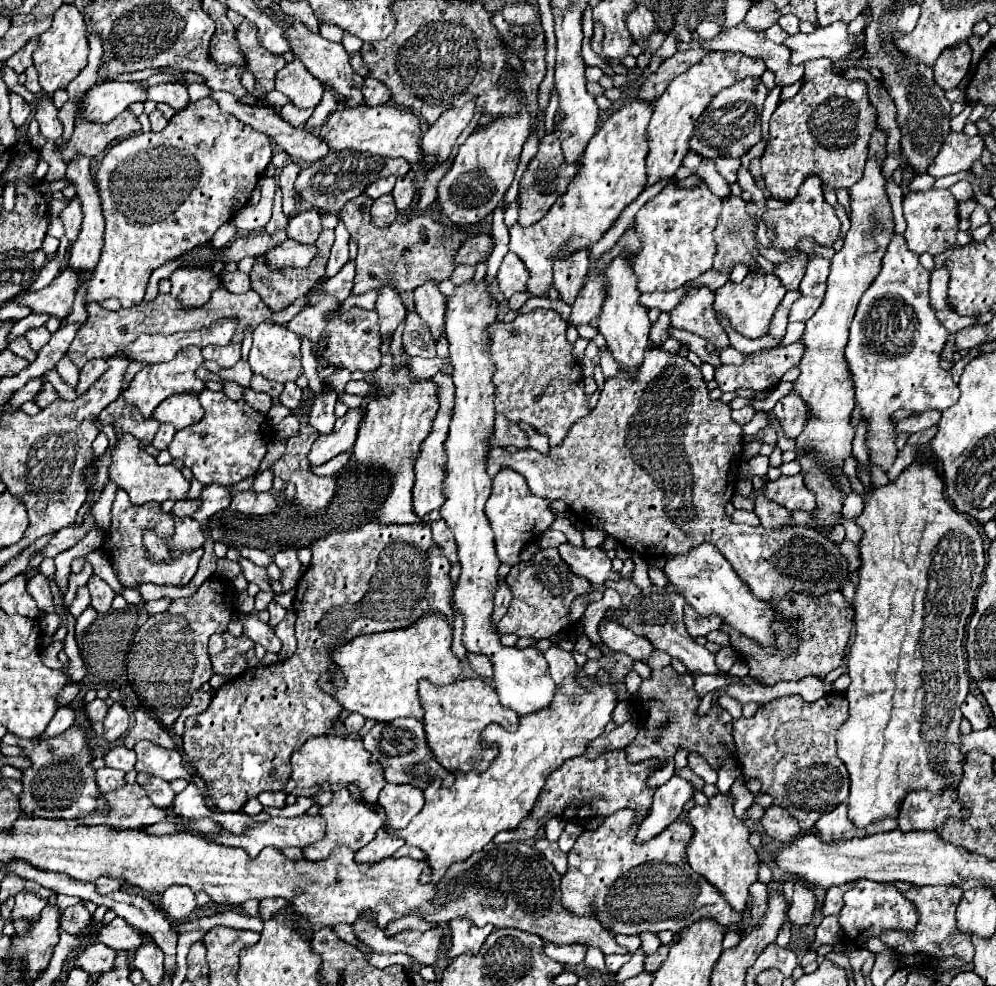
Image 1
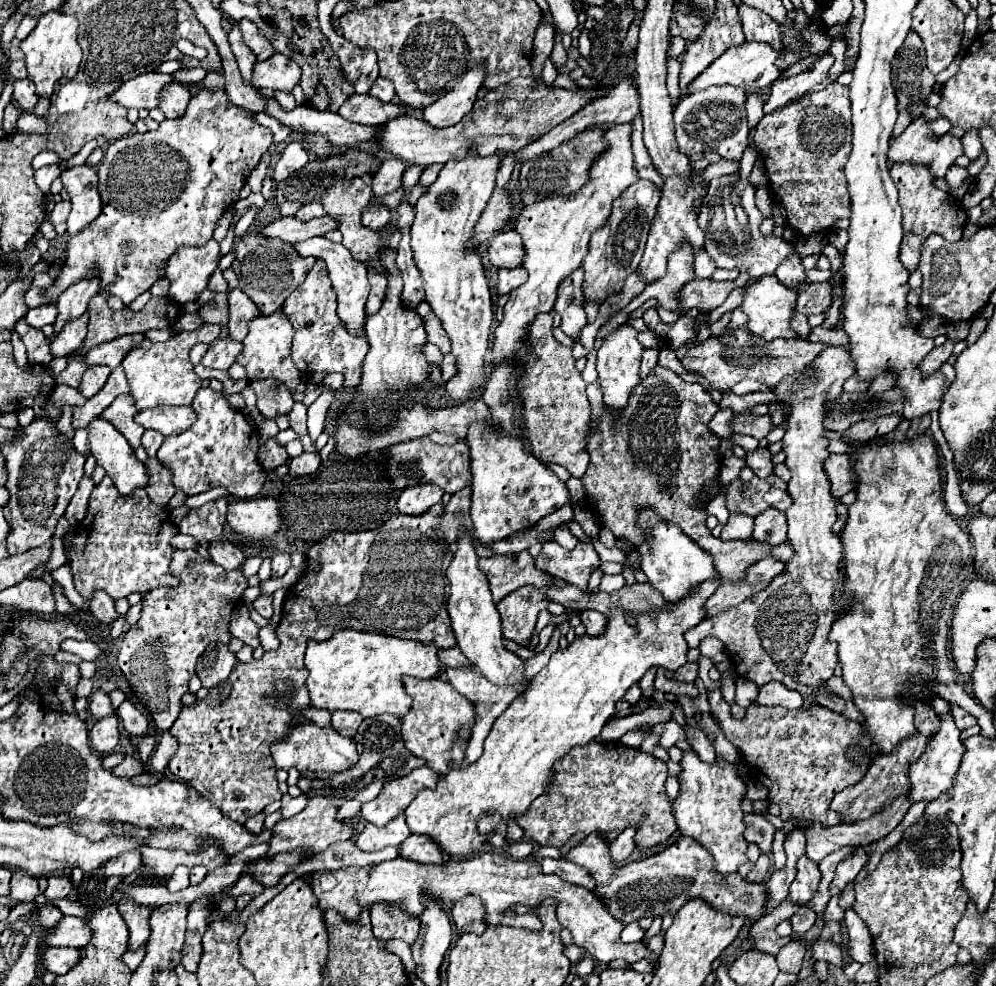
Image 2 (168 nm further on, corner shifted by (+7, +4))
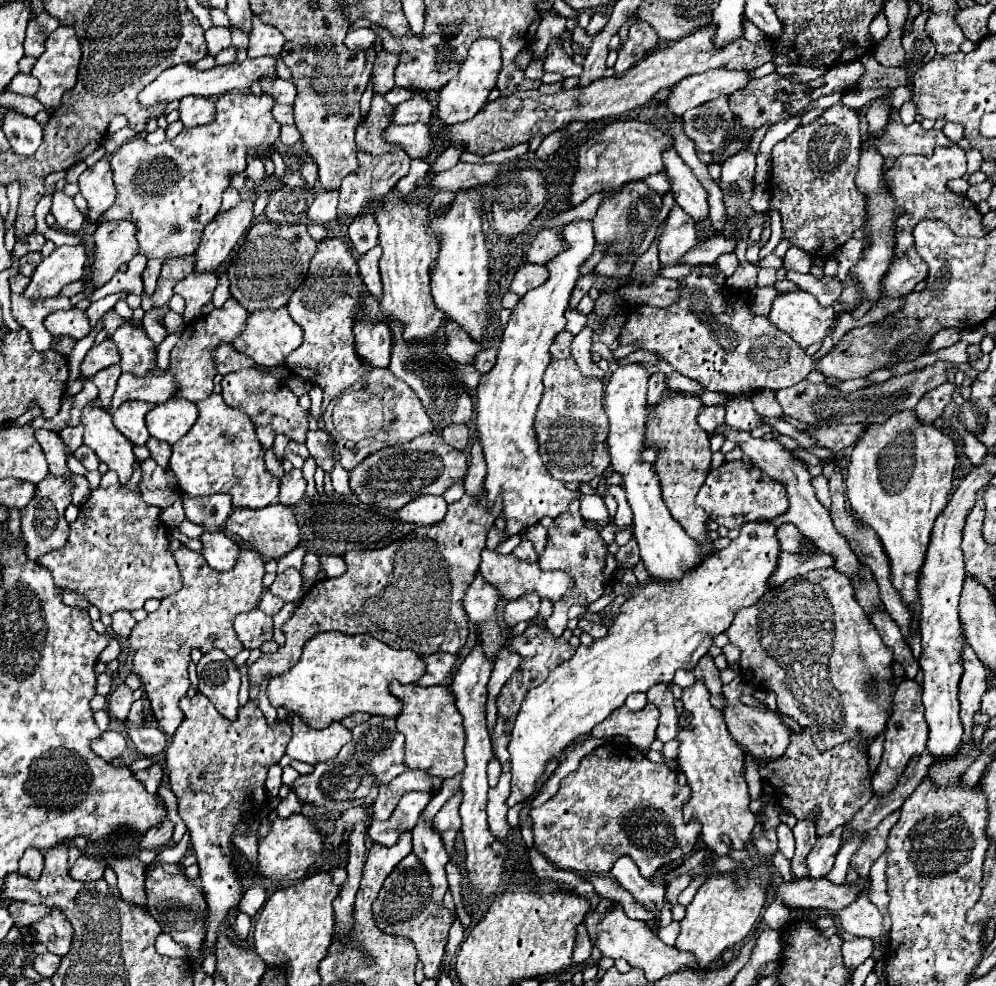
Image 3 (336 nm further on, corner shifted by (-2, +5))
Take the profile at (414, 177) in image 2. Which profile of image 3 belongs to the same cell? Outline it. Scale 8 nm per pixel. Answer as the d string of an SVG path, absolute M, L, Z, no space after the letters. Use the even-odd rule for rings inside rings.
M448 147L434 163L432 163L432 173L440 173L440 171L446 171L448 167L454 167L464 152L463 147Z

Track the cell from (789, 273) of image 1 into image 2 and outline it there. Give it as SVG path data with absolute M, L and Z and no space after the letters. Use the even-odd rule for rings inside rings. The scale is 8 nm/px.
M721 176L721 178L711 180L707 186L709 186L709 192L701 204L699 226L703 228L703 232L707 236L705 250L717 262L719 268L727 268L727 270L735 268L739 272L747 272L751 278L759 278L763 274L773 274L777 270L777 266L793 254L799 258L805 258L805 256L817 254L825 248L827 238L823 232L817 232L815 236L799 238L799 242L795 242L795 244L783 242L777 236L763 236L759 232L763 214L755 206L755 200L753 200L755 188L751 182L747 182L747 180L735 182L729 176Z

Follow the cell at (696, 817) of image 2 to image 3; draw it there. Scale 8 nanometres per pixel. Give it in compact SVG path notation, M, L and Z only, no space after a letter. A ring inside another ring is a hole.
M696 681L692 687L682 691L682 715L678 717L678 735L676 741L680 743L678 747L678 765L680 771L688 777L688 785L690 785L690 801L684 805L684 817L690 819L692 815L696 819L700 819L702 823L702 839L708 845L710 851L714 851L716 855L726 855L732 849L744 849L752 829L756 825L756 815L748 811L750 805L750 795L748 795L748 785L744 781L742 775L742 767L744 763L740 763L740 751L736 751L736 743L732 743L732 739L728 739L728 729L724 727L724 715L720 709L714 709L710 703L710 691L706 689L704 681Z

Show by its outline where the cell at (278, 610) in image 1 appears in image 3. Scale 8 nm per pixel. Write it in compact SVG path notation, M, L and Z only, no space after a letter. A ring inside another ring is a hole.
M268 589L262 593L262 599L260 599L260 609L266 613L266 615L270 615L270 617L274 617L280 609L282 609L282 605L284 605L284 601L280 599L280 597L276 597L276 595L272 595Z

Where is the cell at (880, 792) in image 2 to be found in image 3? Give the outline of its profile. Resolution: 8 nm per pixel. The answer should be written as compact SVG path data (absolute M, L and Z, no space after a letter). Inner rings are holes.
M904 677L894 693L894 711L886 725L882 763L878 767L878 773L872 779L874 793L888 793L896 785L896 779L898 779L900 771L904 771L908 759L912 755L918 755L924 751L924 743L928 741L928 725L924 721L924 705L920 703L920 691L922 691L922 687L914 679Z

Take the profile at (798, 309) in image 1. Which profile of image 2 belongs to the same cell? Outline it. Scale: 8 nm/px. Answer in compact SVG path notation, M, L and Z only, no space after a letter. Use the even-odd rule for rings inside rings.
M819 282L819 284L811 284L809 290L805 290L797 298L795 310L805 314L805 316L823 314L823 310L829 304L831 304L831 286L829 286L829 282Z

